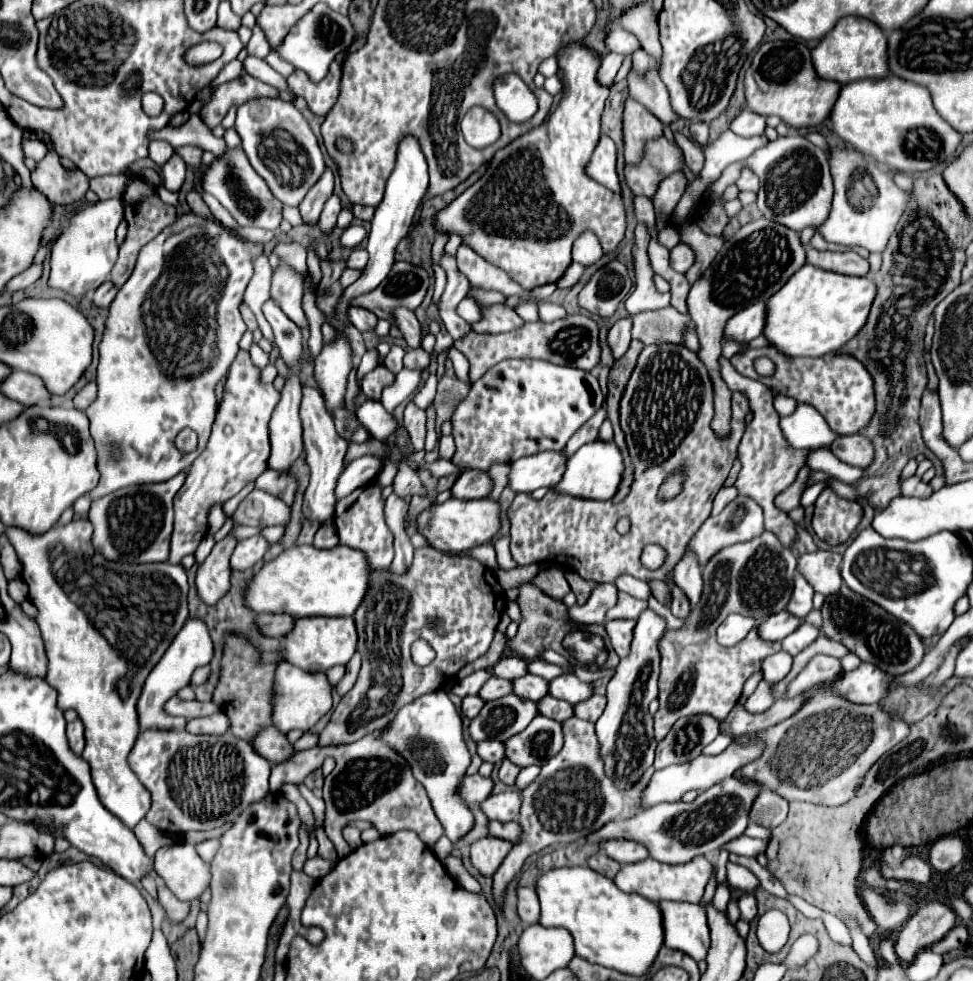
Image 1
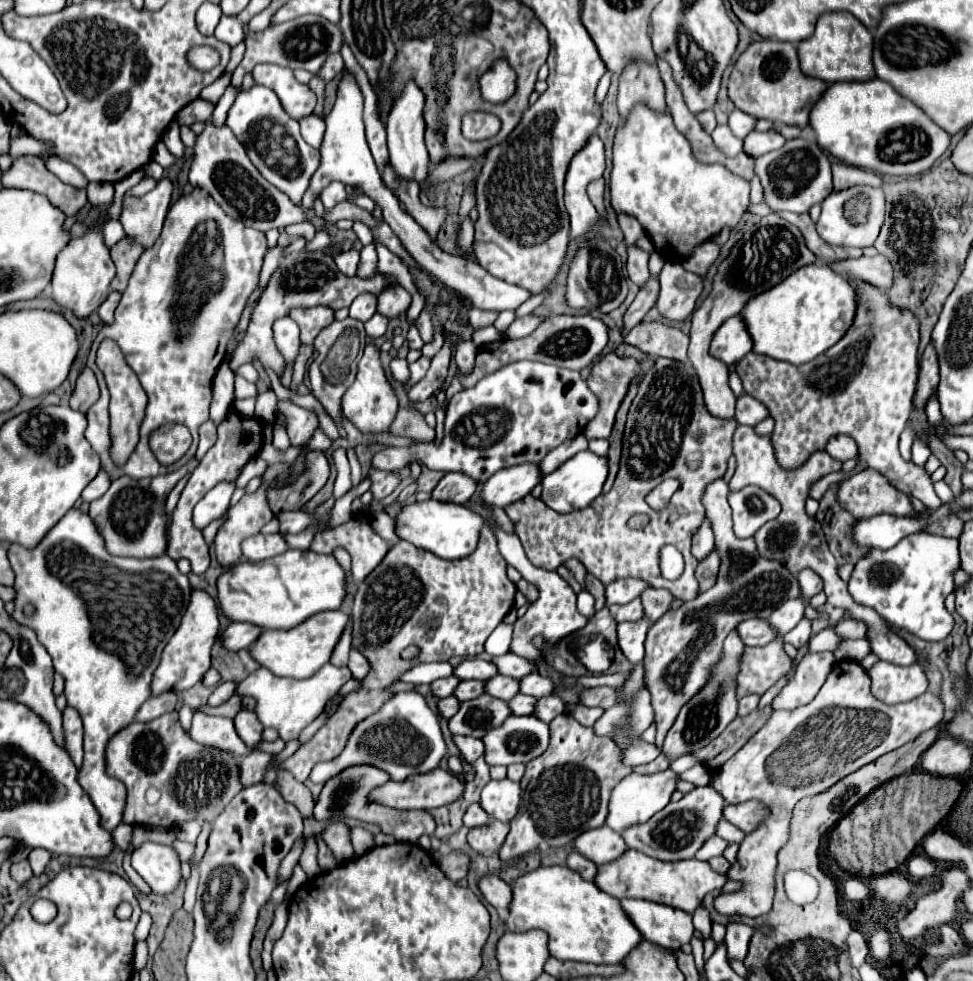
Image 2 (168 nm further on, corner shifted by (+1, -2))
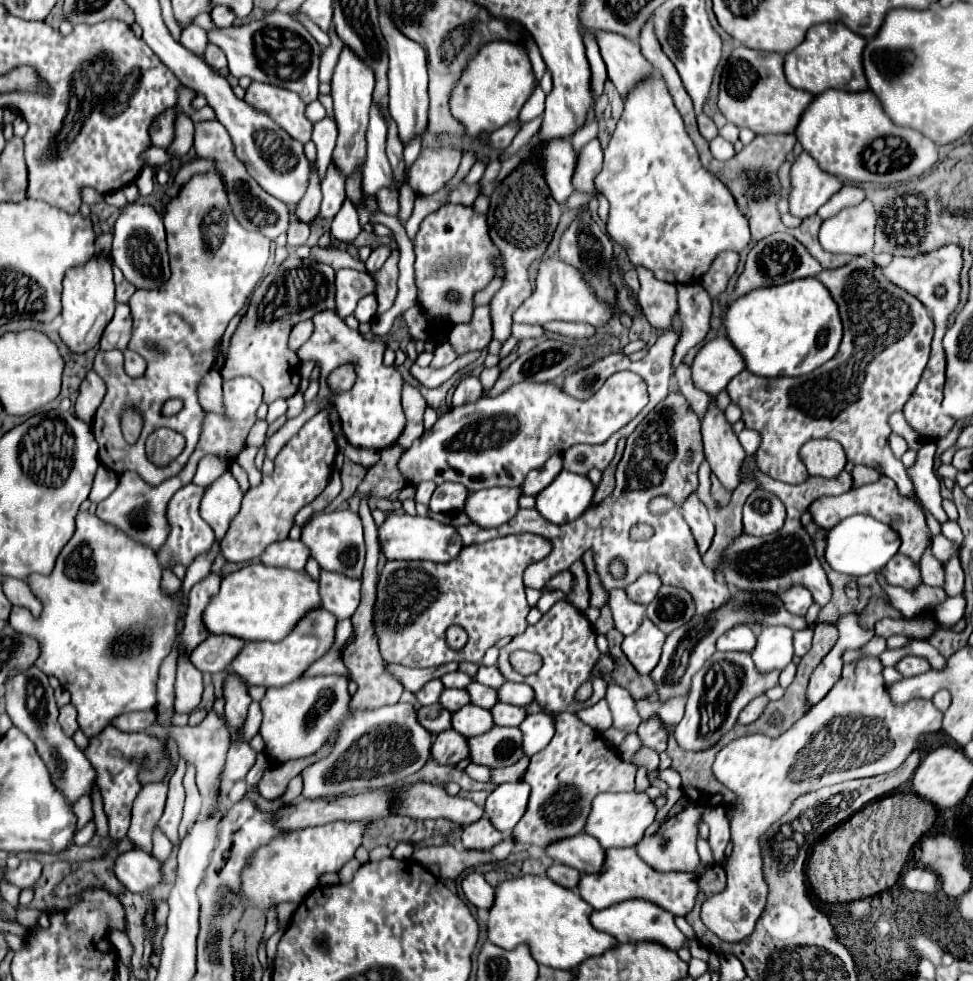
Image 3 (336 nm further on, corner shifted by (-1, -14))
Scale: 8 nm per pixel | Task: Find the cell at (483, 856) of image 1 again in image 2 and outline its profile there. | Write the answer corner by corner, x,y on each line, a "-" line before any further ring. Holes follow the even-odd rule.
490,821
484,827
472,827
468,833
468,845
476,853
496,853
508,835
508,829
508,823
500,821

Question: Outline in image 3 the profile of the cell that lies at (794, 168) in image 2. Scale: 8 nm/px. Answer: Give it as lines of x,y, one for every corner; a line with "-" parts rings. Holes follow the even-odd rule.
802,151
790,169
790,193
788,205
790,213
798,219
816,215
816,211
842,187
838,177
828,175
818,167
818,163

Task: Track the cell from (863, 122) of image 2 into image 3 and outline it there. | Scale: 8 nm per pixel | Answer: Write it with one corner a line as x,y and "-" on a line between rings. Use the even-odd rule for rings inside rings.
870,89
858,93
848,91
820,93
802,113
802,119
796,127
796,137
802,143
802,147
816,159
822,171
854,183
882,183
882,185
902,183
912,177
924,175
938,163
938,145
932,143
932,139
920,135
918,131
912,131
910,127
896,127
896,123
892,123
892,119
884,115
880,101
876,99
876,95
872,95
-
876,141
882,141
882,145
874,147

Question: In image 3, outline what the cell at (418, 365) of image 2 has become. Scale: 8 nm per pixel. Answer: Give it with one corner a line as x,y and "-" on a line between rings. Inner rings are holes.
454,203
442,207
440,211
428,215
422,221
420,231
414,239
414,251
416,251
414,267
416,267
418,301
424,307
426,317
432,323
432,335
438,341
430,367
440,369
456,359
454,351
448,345
446,325
470,321
472,297
476,291
484,289
494,277
494,269
496,269
494,259
498,259
500,253
488,235
486,215
478,215
472,207
454,205
-
448,293
456,293
458,299
450,301

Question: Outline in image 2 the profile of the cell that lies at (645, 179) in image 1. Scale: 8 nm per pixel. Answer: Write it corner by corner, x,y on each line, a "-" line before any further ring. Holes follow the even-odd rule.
646,103
632,107
624,125
618,127
612,147
612,171
610,171
610,205
616,213
636,217
642,229
648,233
654,249
664,261
682,263
694,251
694,247
716,237
724,227
734,229
750,205
750,183
738,179
722,165
706,165
696,161
688,139
674,127
668,111
652,111

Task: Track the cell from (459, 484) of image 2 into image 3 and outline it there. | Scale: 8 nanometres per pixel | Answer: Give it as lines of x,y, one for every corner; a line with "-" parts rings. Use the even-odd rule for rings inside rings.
442,483
436,487
430,499
430,511
432,513
450,513
450,511
462,511
464,499
468,497
468,489
460,483

